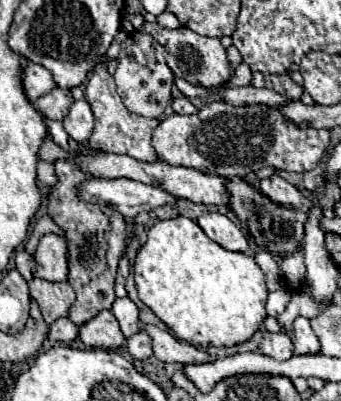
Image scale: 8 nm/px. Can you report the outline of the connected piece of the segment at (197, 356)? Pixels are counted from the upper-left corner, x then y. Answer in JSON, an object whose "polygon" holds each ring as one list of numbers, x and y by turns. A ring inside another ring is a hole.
{"polygon":[[143,325,143,331,153,341,153,355,163,363,191,365,191,363,207,363,209,361,209,355,205,351,197,349,191,343,175,339,169,331,161,331,155,325]]}

